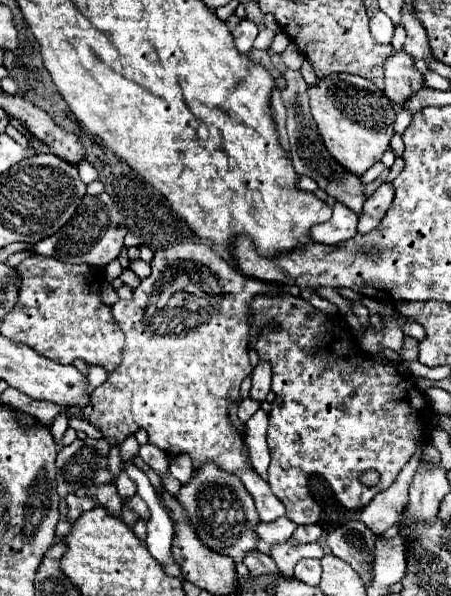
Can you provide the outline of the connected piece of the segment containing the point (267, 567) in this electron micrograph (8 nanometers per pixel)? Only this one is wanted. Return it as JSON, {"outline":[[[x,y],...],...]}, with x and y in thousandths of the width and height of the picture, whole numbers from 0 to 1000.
{"outline":[[[552,926],[539,940],[539,946],[552,953],[557,966],[579,966],[579,963],[614,963],[614,946],[579,926]]]}

